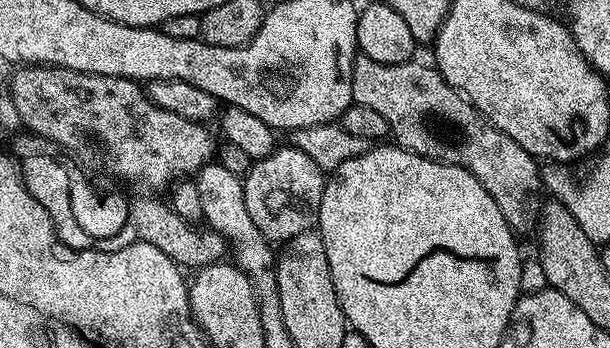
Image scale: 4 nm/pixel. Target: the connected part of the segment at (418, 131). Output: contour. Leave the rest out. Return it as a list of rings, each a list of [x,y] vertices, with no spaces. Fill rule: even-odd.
[[[357,57],[352,69],[352,100],[357,106],[374,108],[386,120],[391,137],[405,150],[418,156],[426,156],[435,162],[445,162],[451,166],[466,168],[494,196],[494,204],[502,208],[502,216],[512,226],[513,231],[528,230],[537,225],[538,211],[541,209],[541,199],[536,199],[536,193],[541,193],[540,166],[522,144],[510,140],[506,132],[499,130],[494,123],[488,121],[459,90],[441,76],[435,65],[419,60],[403,62],[402,64],[378,64],[378,60]]]

